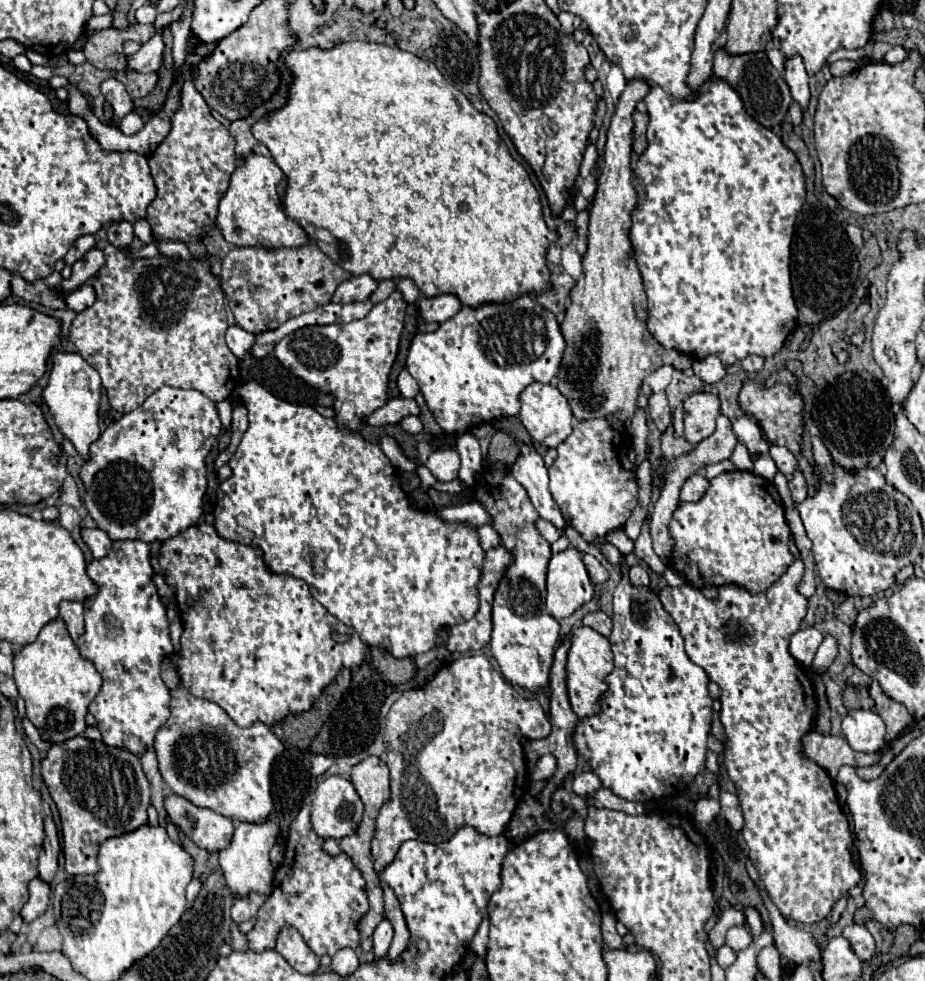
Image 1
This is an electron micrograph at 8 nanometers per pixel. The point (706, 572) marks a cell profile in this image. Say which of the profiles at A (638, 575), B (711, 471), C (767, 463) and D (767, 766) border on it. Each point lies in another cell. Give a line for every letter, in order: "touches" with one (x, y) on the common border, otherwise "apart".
A: apart
B: touches (721, 473)
C: touches (762, 476)
D: touches (773, 583)

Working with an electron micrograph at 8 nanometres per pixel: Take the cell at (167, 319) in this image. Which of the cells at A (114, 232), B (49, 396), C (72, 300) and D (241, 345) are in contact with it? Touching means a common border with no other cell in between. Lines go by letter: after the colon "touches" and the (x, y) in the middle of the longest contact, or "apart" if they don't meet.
A: touches (116, 246)
B: touches (92, 367)
C: touches (92, 302)
D: touches (228, 346)

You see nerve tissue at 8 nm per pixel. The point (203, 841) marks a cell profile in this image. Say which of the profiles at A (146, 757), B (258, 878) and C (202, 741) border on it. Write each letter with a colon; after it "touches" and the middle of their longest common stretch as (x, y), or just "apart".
A: touches (163, 804)
B: touches (231, 838)
C: touches (202, 807)

